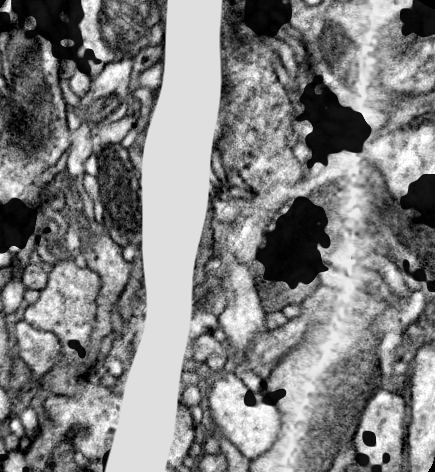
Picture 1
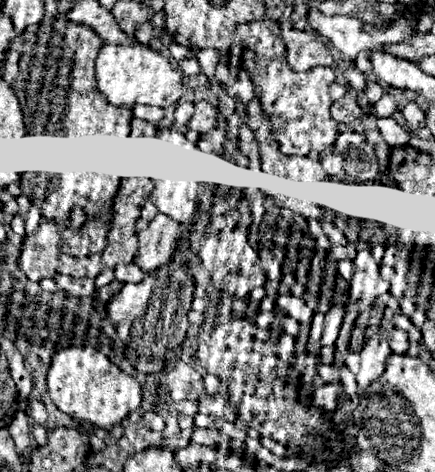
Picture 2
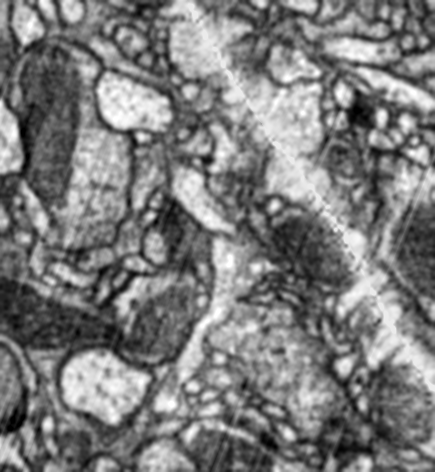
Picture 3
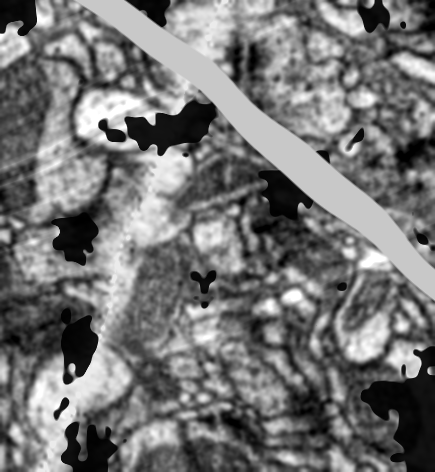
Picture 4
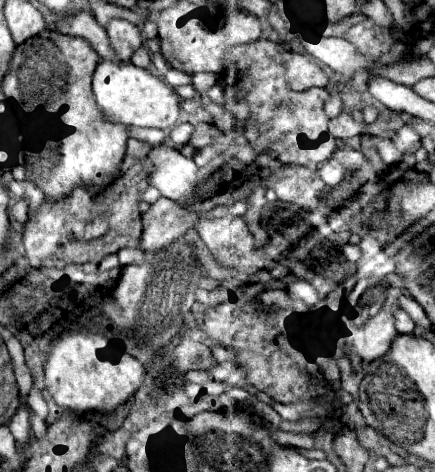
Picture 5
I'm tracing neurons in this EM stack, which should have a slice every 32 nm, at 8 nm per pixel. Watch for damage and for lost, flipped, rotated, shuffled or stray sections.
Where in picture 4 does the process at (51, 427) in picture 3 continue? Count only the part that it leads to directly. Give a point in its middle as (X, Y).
(14, 431)

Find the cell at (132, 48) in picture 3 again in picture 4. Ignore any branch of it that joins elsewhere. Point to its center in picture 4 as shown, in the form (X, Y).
(110, 60)

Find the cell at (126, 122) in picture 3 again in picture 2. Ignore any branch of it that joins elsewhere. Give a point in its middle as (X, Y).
(128, 75)

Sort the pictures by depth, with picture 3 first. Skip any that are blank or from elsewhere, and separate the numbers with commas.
3, 1, 2, 5, 4

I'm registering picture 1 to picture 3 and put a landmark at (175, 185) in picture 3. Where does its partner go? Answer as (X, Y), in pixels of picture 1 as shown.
(250, 324)

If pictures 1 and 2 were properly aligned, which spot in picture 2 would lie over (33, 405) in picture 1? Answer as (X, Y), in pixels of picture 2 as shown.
(271, 1)

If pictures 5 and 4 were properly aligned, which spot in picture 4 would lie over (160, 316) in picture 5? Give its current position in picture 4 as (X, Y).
(149, 324)

